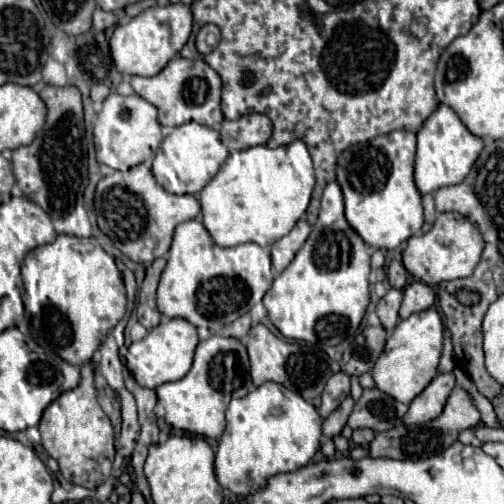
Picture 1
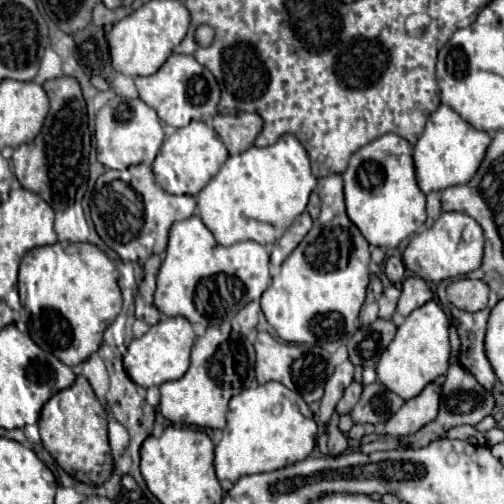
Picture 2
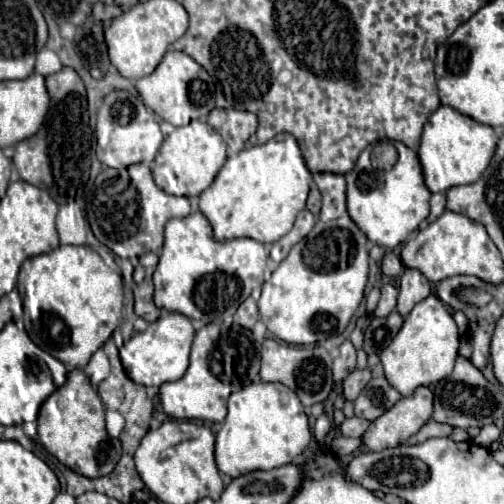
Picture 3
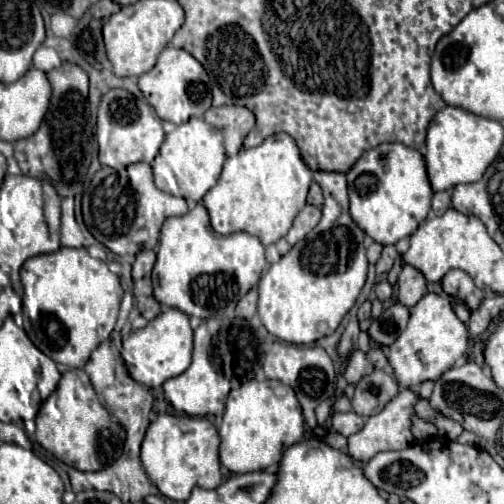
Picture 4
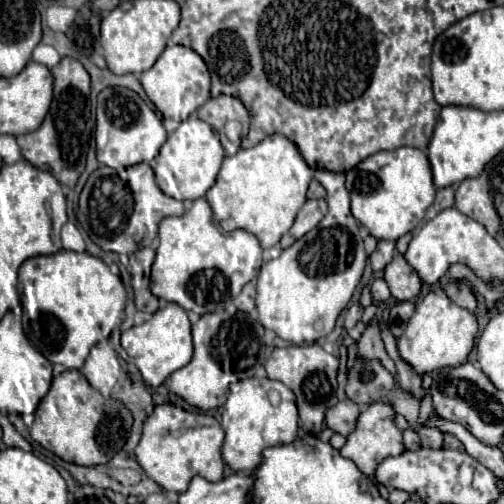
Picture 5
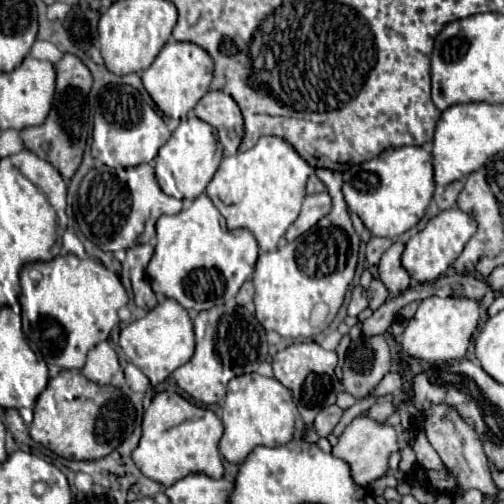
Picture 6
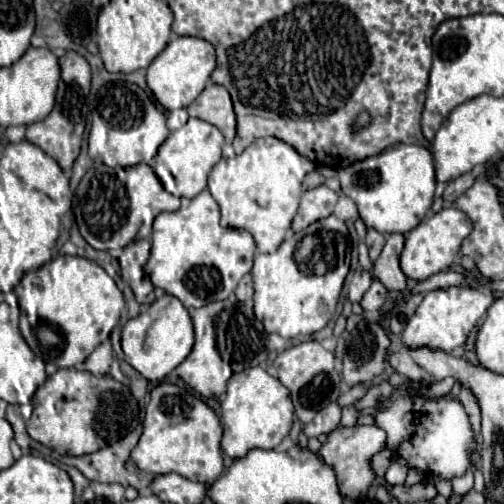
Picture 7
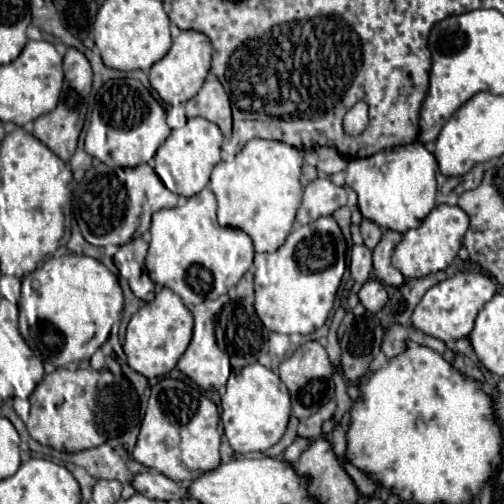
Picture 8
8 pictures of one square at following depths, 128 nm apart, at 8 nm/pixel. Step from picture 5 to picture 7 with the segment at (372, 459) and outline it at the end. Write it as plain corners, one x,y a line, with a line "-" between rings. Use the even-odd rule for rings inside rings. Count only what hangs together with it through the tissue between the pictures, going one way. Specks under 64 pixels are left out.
350,426
350,428
336,428
328,434
326,442
316,452
324,464
328,464
336,472
336,482
340,494
350,500
360,500
368,494
368,488
374,480
374,472
370,468
370,458
386,446
386,432
378,426

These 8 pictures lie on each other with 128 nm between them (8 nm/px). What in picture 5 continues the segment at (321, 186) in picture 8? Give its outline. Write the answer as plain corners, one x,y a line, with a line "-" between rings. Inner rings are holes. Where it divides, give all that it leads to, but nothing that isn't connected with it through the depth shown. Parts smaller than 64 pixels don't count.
306,200
306,204
302,206
302,210
298,212
294,226
282,236
280,244
282,248
288,248
290,244
294,244
298,238
302,238
306,232
310,232
328,212
328,206
324,200

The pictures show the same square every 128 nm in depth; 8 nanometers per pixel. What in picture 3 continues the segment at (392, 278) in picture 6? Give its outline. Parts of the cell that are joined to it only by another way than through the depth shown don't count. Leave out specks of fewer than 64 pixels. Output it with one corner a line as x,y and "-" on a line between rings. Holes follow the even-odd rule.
406,268
400,276
400,294
398,294
398,312
408,316
408,312
430,294
430,284
420,270

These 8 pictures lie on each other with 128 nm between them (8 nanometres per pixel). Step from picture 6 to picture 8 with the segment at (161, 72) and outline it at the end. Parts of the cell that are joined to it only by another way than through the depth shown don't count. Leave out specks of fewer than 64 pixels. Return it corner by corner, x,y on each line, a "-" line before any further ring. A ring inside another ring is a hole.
182,30
180,36
172,42
168,54
150,68
150,84
164,102
174,106
184,104
192,96
196,96
196,92
202,88
210,70
210,58
212,58
212,44
208,36
196,30

